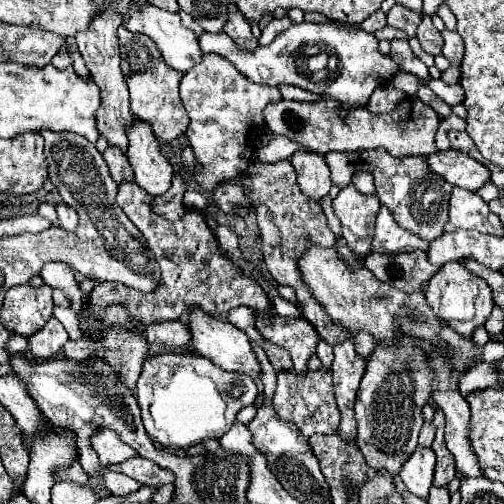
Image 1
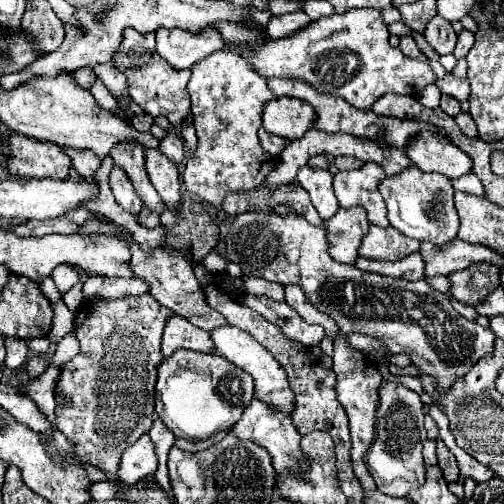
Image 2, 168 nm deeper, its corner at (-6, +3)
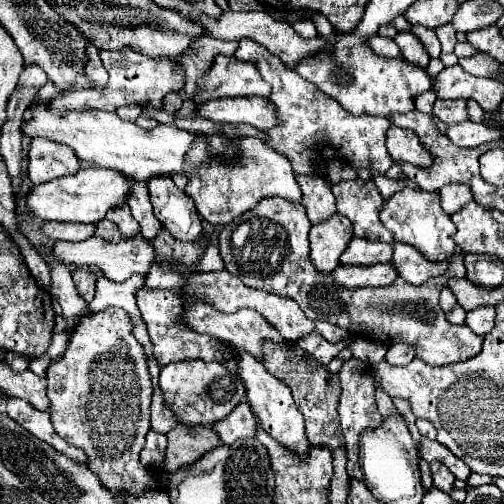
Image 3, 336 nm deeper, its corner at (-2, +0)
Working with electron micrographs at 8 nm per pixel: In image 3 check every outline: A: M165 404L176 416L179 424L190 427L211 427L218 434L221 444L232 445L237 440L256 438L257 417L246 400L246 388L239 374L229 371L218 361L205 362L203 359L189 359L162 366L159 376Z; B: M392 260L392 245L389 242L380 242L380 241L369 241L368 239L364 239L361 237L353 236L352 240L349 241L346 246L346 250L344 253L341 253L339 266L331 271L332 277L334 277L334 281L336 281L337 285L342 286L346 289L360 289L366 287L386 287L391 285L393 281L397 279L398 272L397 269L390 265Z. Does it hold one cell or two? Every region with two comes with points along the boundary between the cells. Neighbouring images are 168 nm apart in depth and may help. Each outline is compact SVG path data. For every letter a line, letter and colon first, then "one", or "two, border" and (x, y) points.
A: two, border (245, 399), (222, 419), (216, 420), (208, 426)
B: two, border (389, 262), (378, 262), (368, 266), (339, 265)

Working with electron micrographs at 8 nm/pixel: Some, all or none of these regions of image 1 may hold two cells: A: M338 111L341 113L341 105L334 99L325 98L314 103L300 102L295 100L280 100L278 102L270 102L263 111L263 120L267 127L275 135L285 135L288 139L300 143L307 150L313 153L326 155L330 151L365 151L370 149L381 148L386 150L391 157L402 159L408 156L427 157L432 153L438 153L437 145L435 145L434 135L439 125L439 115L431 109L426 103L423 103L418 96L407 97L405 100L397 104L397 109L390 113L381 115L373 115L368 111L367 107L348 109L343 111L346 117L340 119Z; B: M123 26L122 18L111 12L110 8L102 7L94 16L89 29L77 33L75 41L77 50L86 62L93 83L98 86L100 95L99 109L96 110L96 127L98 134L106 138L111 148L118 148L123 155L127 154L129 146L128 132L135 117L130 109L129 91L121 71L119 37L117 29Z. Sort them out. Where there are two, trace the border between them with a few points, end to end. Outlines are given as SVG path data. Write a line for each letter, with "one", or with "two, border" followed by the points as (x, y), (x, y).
A: one
B: one

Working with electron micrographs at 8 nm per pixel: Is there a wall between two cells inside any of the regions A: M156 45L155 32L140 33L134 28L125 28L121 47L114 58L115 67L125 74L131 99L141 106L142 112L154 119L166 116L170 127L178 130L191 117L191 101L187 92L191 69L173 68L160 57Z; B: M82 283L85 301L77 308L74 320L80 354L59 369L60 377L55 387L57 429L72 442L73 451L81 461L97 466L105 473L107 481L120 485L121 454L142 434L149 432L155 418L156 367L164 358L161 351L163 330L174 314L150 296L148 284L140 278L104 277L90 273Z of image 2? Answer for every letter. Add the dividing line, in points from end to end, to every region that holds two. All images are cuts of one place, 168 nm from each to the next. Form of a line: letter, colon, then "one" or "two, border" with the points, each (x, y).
A: one
B: two, border (148, 293), (116, 297), (85, 299)

